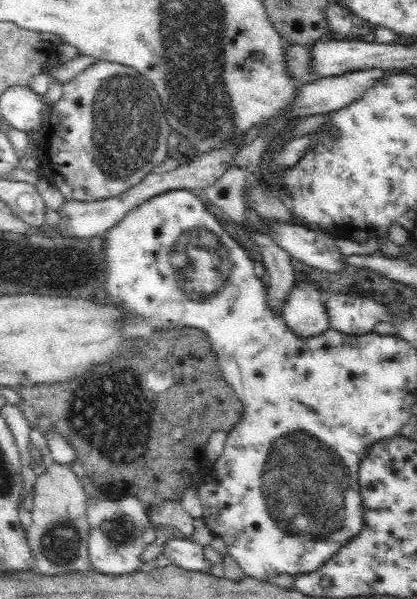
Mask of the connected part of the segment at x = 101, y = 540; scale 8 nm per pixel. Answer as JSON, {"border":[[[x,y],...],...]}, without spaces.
{"border":[[[133,495],[119,503],[111,501],[89,501],[87,514],[91,517],[91,534],[88,540],[87,560],[90,569],[104,574],[126,574],[144,568],[140,556],[145,543],[142,537],[144,526],[148,526],[144,512],[145,504]]]}

